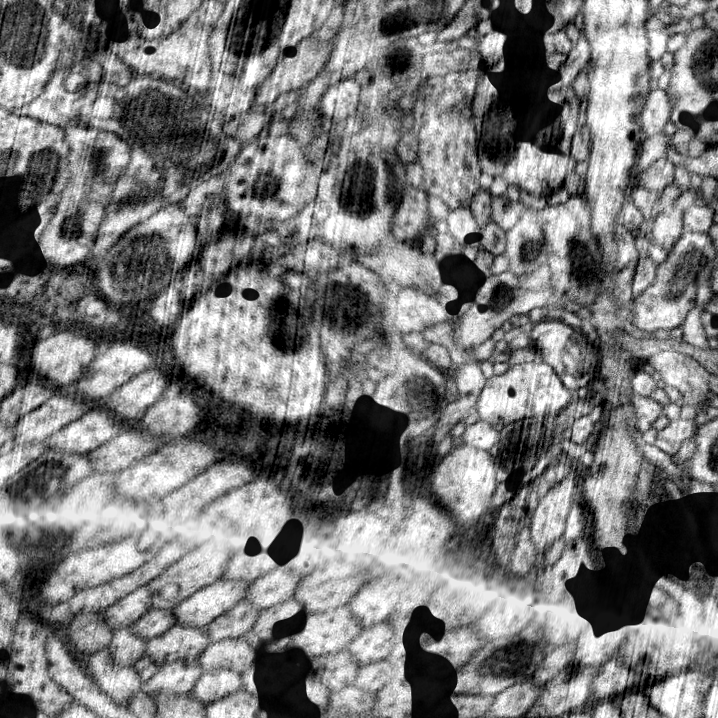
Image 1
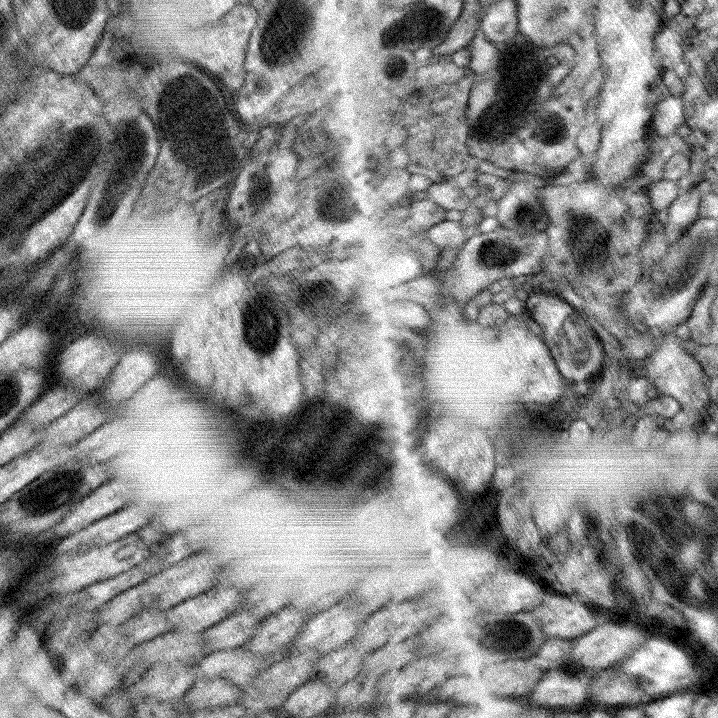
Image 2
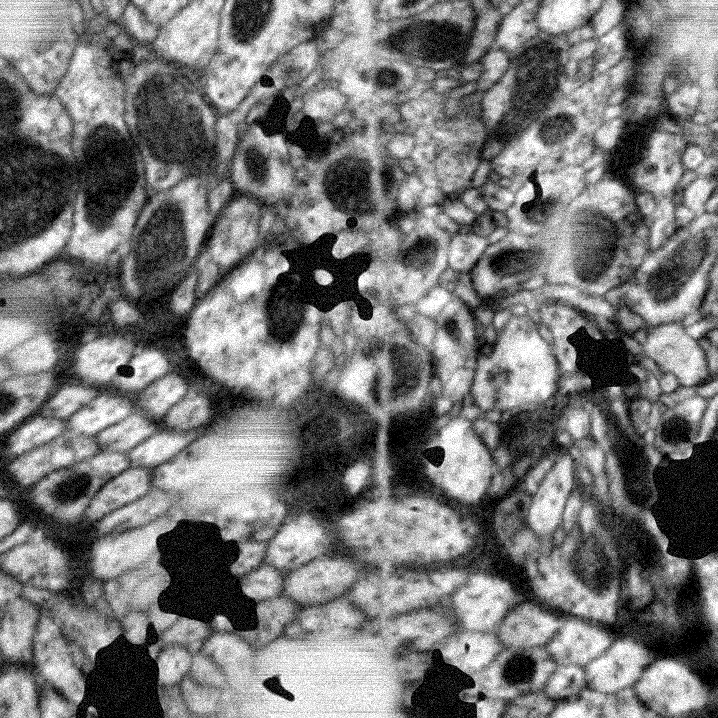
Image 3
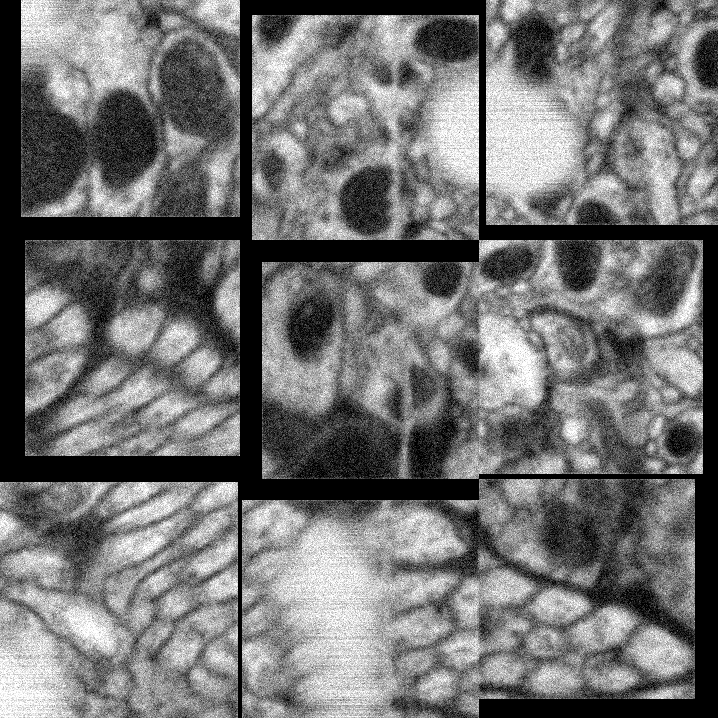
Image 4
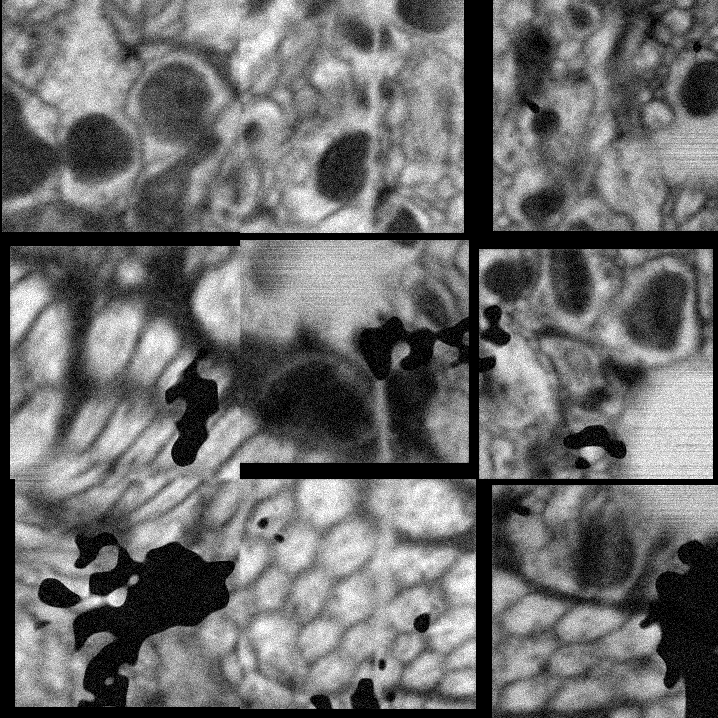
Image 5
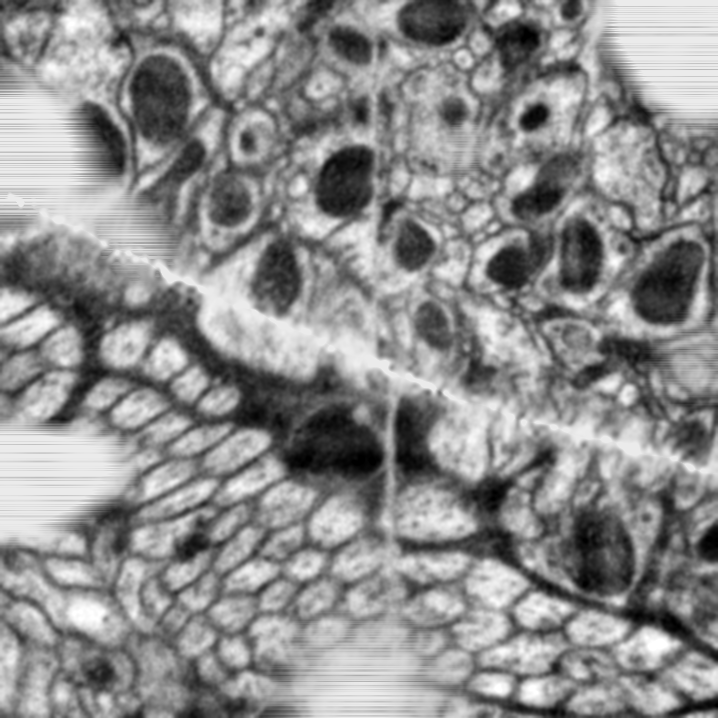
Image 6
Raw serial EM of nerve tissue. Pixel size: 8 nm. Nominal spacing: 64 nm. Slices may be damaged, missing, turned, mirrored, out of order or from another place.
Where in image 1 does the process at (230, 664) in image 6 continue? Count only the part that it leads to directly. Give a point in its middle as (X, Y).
(212, 686)

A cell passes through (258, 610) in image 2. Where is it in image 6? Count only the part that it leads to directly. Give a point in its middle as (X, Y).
(310, 562)

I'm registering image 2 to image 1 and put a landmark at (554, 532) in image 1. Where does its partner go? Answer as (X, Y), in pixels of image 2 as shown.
(559, 533)

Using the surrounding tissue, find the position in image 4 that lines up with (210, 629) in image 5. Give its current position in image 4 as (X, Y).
(178, 638)

